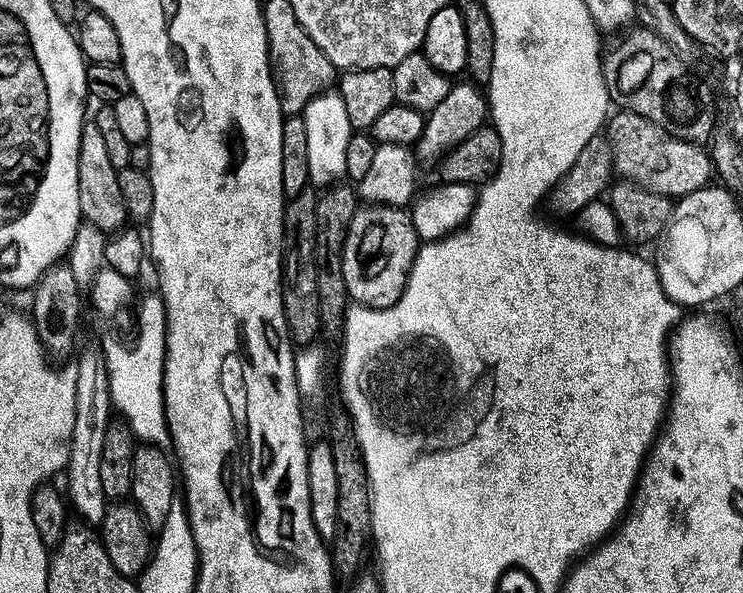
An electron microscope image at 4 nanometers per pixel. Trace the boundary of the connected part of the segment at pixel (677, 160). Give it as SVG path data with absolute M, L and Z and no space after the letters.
M617 111L606 125L606 139L612 145L614 172L621 181L669 198L689 196L713 183L712 158L705 149L663 135L660 128L641 115Z

